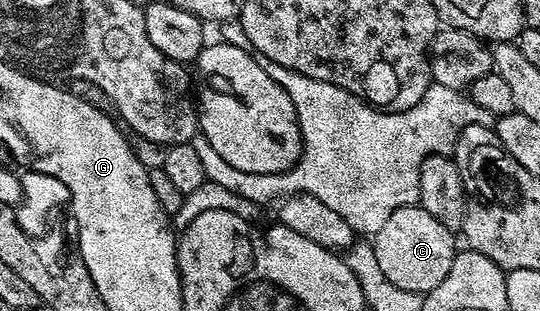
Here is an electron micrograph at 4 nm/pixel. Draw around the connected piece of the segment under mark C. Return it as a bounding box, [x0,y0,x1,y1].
[371,204,458,295]

